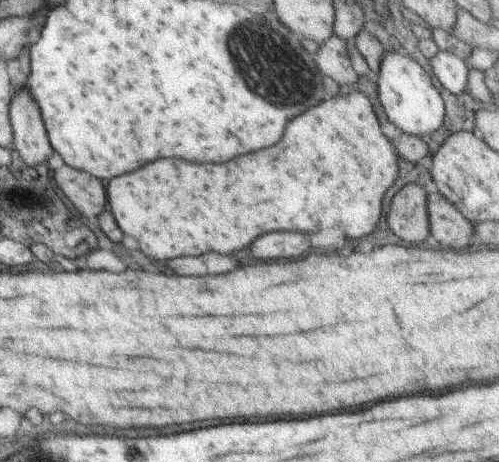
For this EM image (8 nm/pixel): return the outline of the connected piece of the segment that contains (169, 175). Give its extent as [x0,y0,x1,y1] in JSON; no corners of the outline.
[106,91,399,259]

